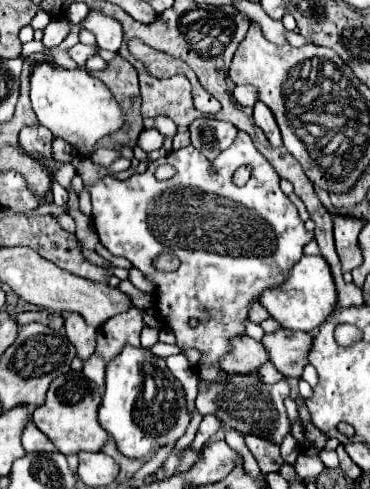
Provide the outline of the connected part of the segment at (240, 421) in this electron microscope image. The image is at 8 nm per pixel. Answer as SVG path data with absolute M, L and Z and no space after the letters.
M221 372L217 382L205 382L199 378L199 394L197 394L197 412L207 416L219 416L225 426L239 430L241 434L255 434L267 436L281 444L283 436L289 432L289 420L285 414L283 400L289 396L289 384L285 378L277 384L261 382L257 372L251 374L227 374Z

